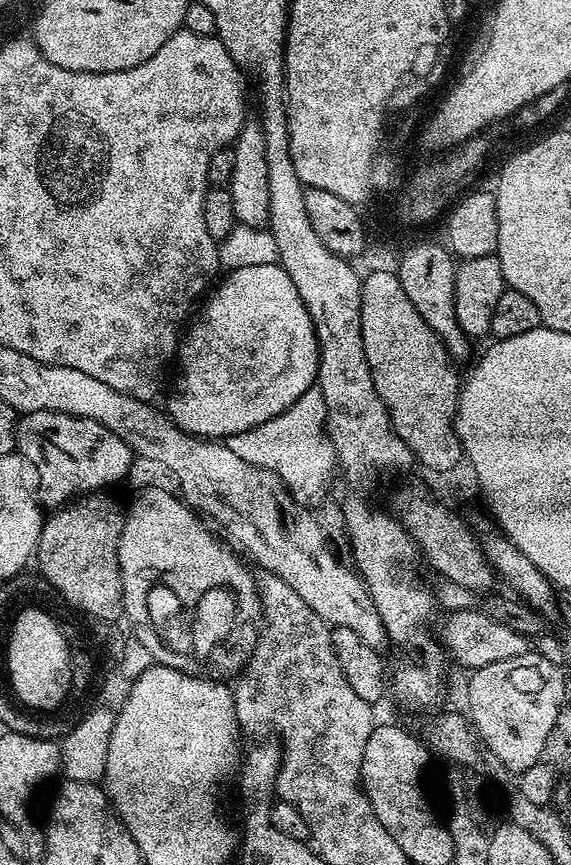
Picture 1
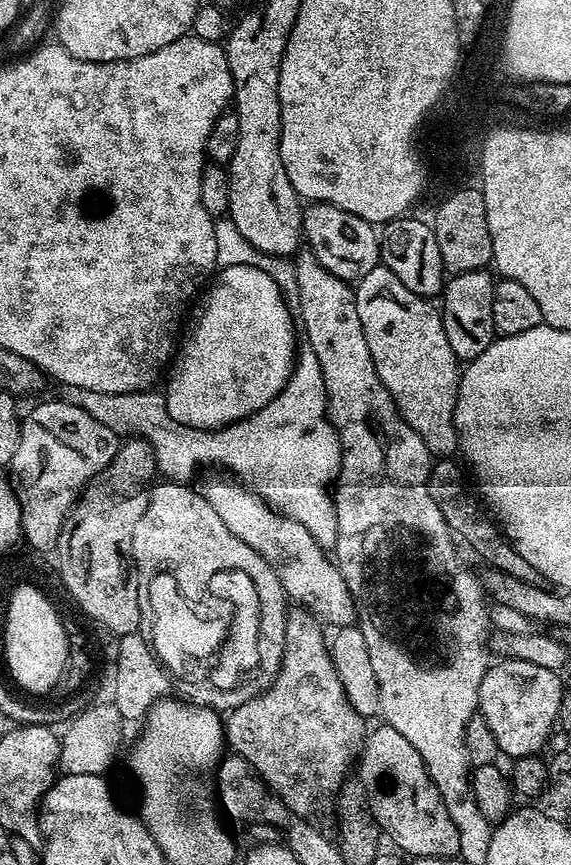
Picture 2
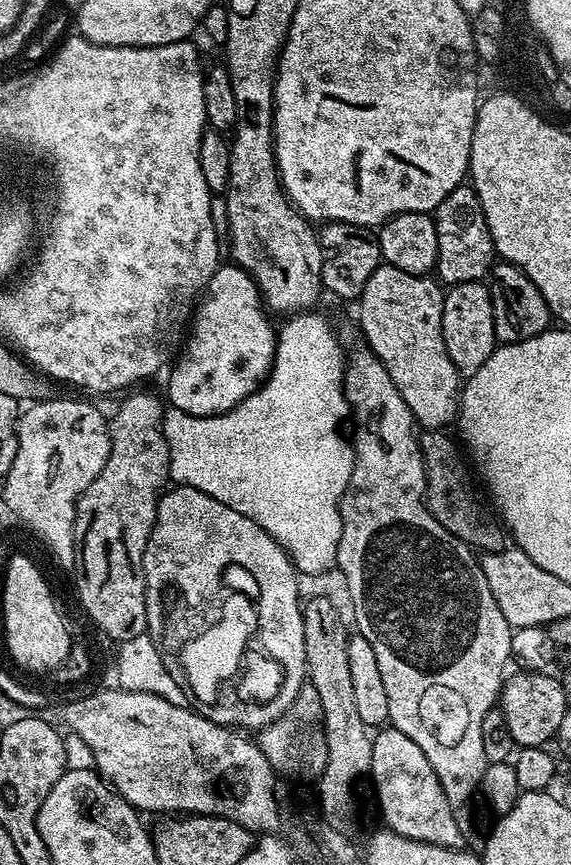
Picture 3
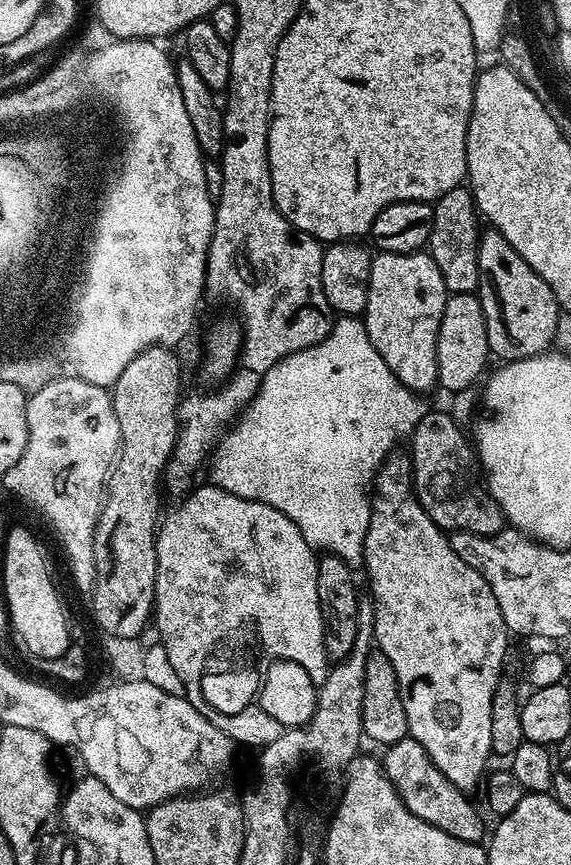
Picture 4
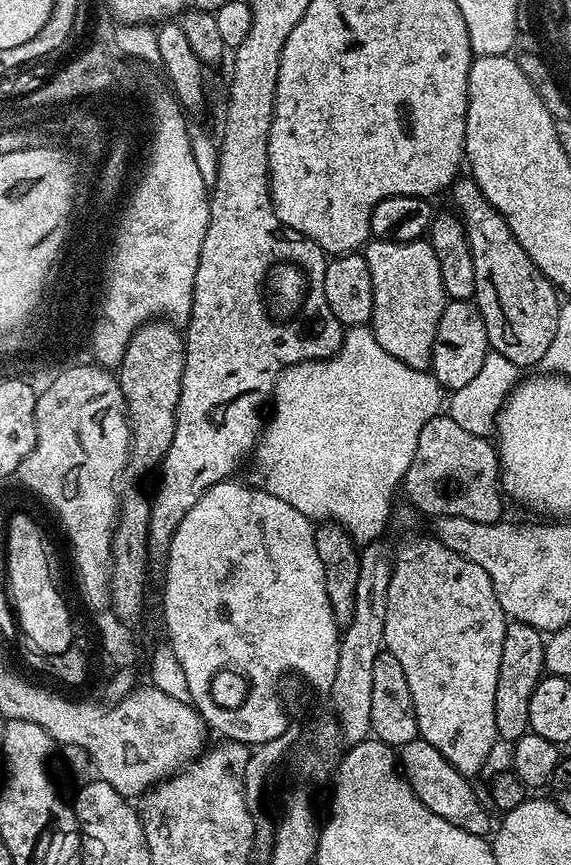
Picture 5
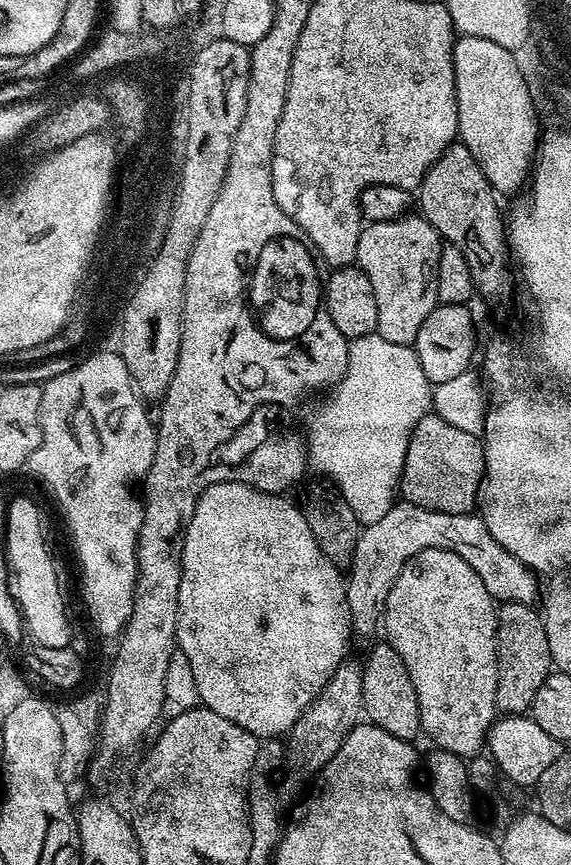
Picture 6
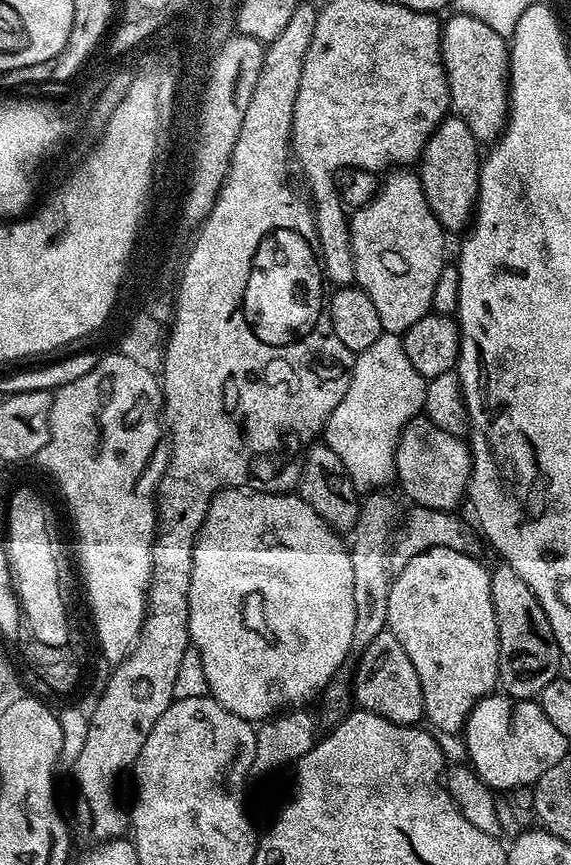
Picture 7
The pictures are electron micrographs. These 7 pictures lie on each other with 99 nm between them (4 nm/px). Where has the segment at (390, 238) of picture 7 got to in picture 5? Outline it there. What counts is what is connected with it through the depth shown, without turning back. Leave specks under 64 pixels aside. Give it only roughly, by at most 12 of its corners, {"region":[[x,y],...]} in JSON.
{"region":[[373,239],[370,327],[411,368],[432,362],[446,303],[431,243]]}

